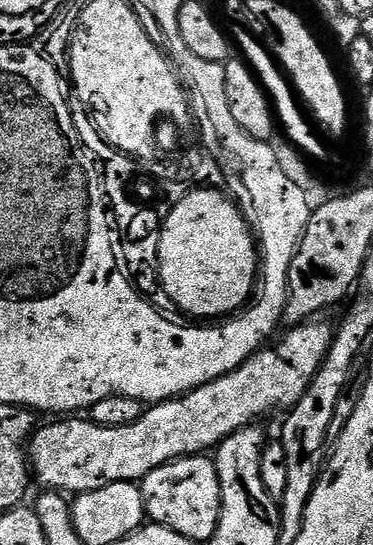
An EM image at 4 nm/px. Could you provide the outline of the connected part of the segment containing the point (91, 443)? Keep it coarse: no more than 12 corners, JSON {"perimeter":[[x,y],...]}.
{"perimeter":[[333,327],[285,329],[134,424],[49,421],[35,485],[75,496],[203,455],[314,380]]}

